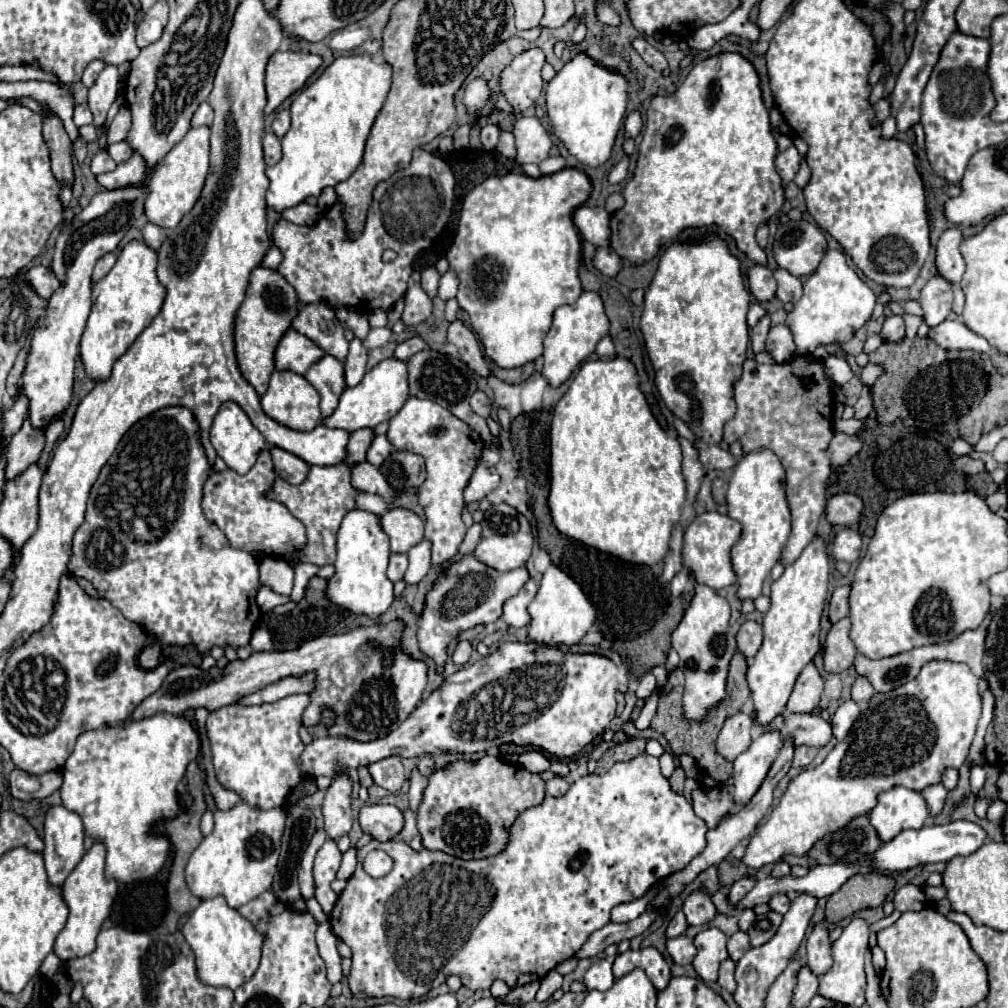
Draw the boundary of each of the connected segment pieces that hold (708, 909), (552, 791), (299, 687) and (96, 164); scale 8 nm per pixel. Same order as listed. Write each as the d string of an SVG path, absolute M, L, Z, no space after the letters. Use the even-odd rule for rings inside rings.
M704 889L692 893L684 901L682 911L686 915L686 923L688 925L704 925L704 923L712 921L712 917L716 917L716 913L718 913L714 903L710 901L710 895Z
M552 777L550 781L546 781L546 795L562 797L568 789L570 789L570 785L568 785L568 781L564 777Z
M312 673L308 677L286 677L280 679L278 683L244 697L240 703L242 705L260 705L260 703L274 703L286 695L294 695L294 693L308 693L312 689Z
M98 151L94 155L94 159L92 159L92 173L94 175L102 175L102 173L108 173L108 171L114 171L114 169L116 169L116 163L106 151Z

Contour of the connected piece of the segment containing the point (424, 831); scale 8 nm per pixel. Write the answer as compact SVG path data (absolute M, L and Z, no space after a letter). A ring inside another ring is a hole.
M490 755L476 761L460 759L456 763L448 763L430 775L422 795L422 803L418 807L416 821L418 821L422 845L430 851L444 851L458 859L492 857L500 853L500 849L504 849L508 841L508 827L516 821L516 817L528 807L540 805L542 799L544 799L544 781L540 779L540 775L528 773L520 765L510 765Z

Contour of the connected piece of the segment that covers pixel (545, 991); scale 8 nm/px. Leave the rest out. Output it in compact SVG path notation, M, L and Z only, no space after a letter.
M550 971L544 979L542 979L542 985L540 985L540 989L538 989L538 993L536 993L536 999L538 1001L546 1001L556 989L560 989L562 987L562 975L560 973L556 973L556 971Z

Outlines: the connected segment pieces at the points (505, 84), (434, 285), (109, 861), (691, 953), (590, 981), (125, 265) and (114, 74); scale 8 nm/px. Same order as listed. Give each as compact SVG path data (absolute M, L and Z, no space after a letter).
M540 49L520 53L504 71L500 91L516 111L524 111L540 97L544 81L540 71L546 59Z
M428 267L428 269L424 269L422 271L422 289L426 291L426 295L428 297L436 297L436 289L438 289L438 279L440 279L440 275L438 275L438 271L434 269L434 267Z
M170 713L128 721L128 725L104 725L78 737L72 755L62 767L64 783L60 793L64 807L82 817L84 835L106 845L106 879L132 883L148 879L162 869L170 853L170 841L162 835L152 835L152 821L174 819L180 813L176 785L184 777L186 765L198 757L198 751L200 741L196 729L184 717Z
M686 935L668 939L666 941L666 949L668 949L670 957L674 959L674 963L678 963L678 965L688 965L696 957L696 947L694 947L692 939L686 937Z
M606 959L596 961L584 975L584 985L588 989L598 989L606 991L614 985L614 975L612 975L612 963Z
M130 241L118 255L110 273L92 287L92 309L80 341L80 359L86 377L92 381L106 381L118 357L122 357L134 339L160 313L166 289L156 277L158 255L146 243Z
M106 65L94 85L88 89L88 107L94 115L94 125L102 127L110 105L118 97L118 69L114 65Z

